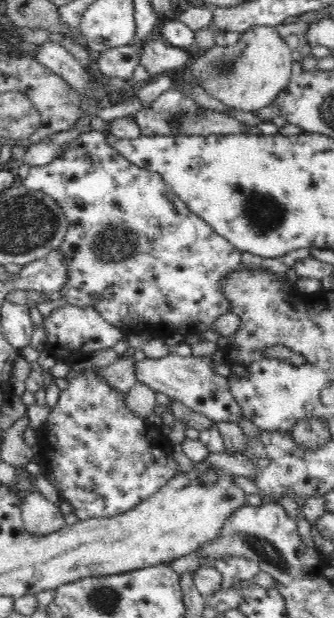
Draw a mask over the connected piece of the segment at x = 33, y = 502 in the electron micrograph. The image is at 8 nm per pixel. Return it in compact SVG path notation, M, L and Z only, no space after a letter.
M36 488L29 491L29 495L24 498L20 508L22 509L22 530L25 530L30 536L48 536L53 532L59 532L65 527L65 516L61 514L60 504L55 505L53 502L41 495Z

